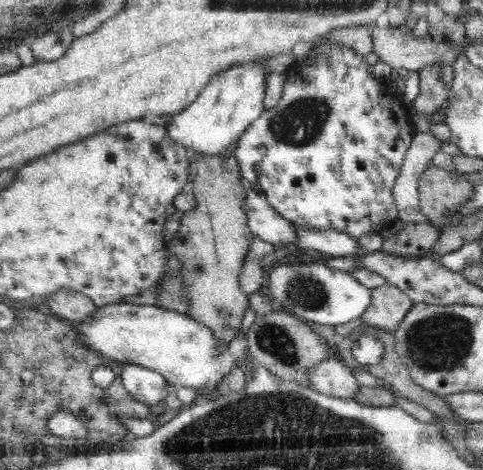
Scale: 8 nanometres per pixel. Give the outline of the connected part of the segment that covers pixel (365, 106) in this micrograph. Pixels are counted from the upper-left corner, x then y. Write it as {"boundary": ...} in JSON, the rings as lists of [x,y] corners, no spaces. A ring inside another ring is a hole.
{"boundary":[[[335,43],[314,45],[304,57],[295,57],[294,63],[286,70],[287,79],[282,98],[275,107],[265,109],[260,118],[240,135],[236,150],[233,152],[233,156],[237,159],[241,169],[244,182],[249,184],[249,187],[254,191],[261,193],[275,211],[280,213],[281,217],[304,229],[315,231],[337,230],[358,239],[364,234],[378,233],[386,226],[386,223],[393,223],[399,218],[400,212],[398,212],[393,198],[393,187],[400,173],[401,165],[406,159],[412,137],[416,132],[411,127],[411,109],[408,109],[408,106],[400,97],[390,92],[389,82],[381,79],[376,80],[373,73],[368,73],[370,65],[366,64],[366,60],[367,56],[358,55],[349,47],[336,45]]]}

